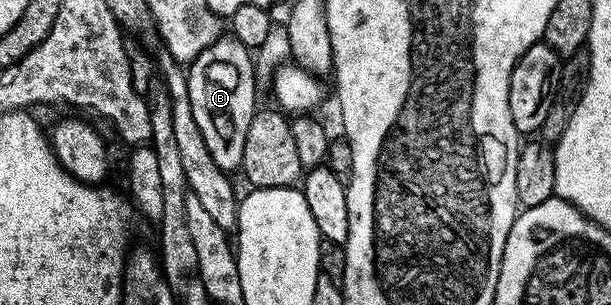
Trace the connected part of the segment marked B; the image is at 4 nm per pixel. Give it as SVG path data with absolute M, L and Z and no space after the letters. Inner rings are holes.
M232 36L222 37L220 42L207 48L187 68L191 116L203 132L203 140L211 158L226 172L241 170L243 148L247 144L247 128L259 109L259 89L254 70L254 55Z

